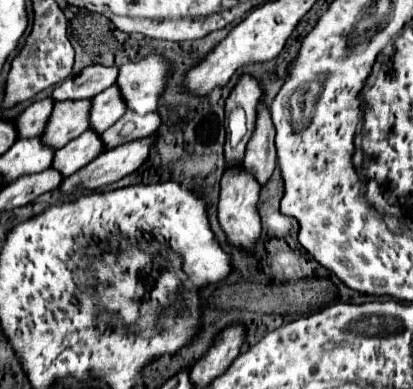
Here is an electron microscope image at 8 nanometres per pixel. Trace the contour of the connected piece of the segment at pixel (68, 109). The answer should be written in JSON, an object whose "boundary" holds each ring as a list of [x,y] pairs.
{"boundary":[[[89,99],[55,103],[47,127],[41,135],[43,143],[47,147],[61,149],[65,147],[65,143],[79,137],[85,129],[89,129],[89,109],[91,109]]]}

